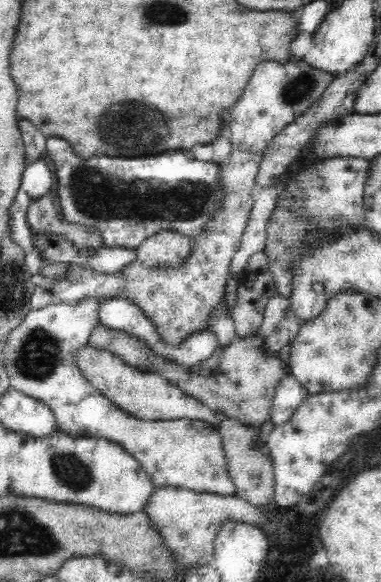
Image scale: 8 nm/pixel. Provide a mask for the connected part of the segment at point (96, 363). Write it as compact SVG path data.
M88 344L78 349L75 356L77 367L84 378L112 403L126 411L128 415L138 417L140 420L200 420L217 426L218 419L215 412L204 403L184 393L182 389L170 384L170 381L153 372L140 372L137 368L124 363L114 353L96 349Z

